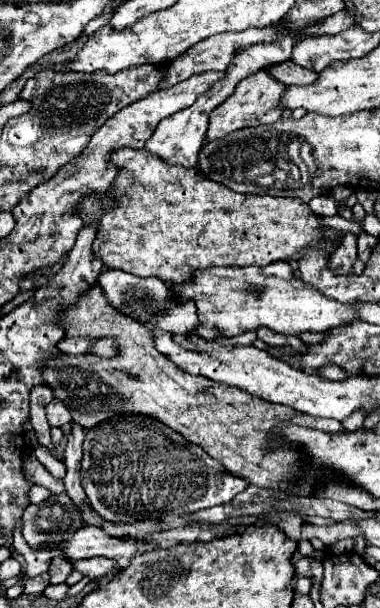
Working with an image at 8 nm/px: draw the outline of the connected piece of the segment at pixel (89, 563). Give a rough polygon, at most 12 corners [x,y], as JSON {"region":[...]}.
{"region":[[104,557],[82,559],[74,569],[90,579],[116,573],[118,563]]}

